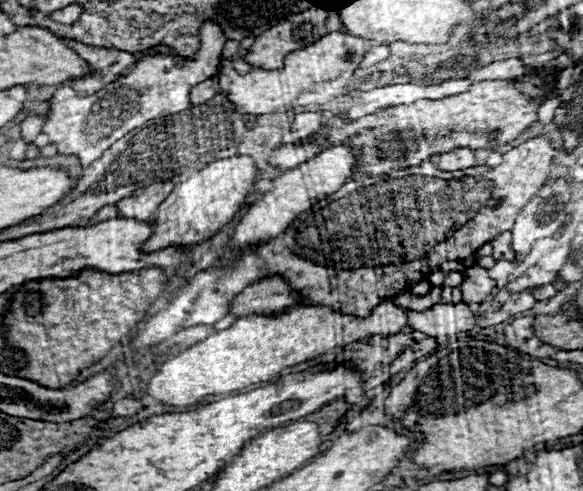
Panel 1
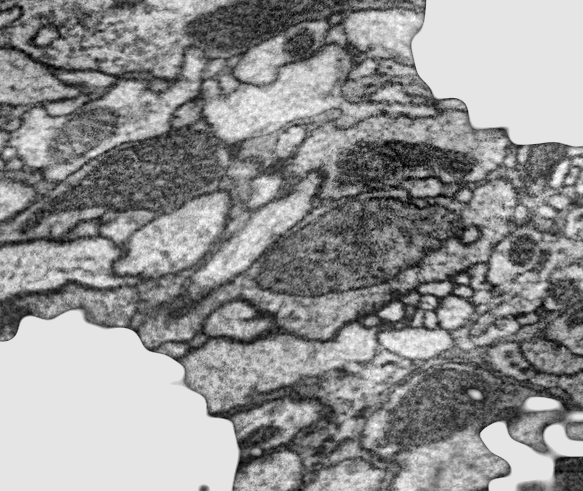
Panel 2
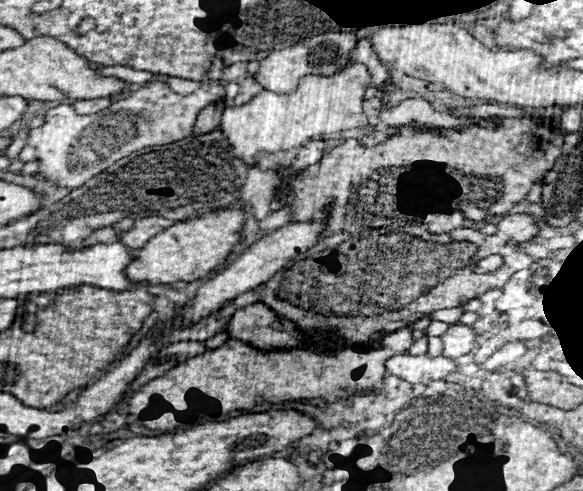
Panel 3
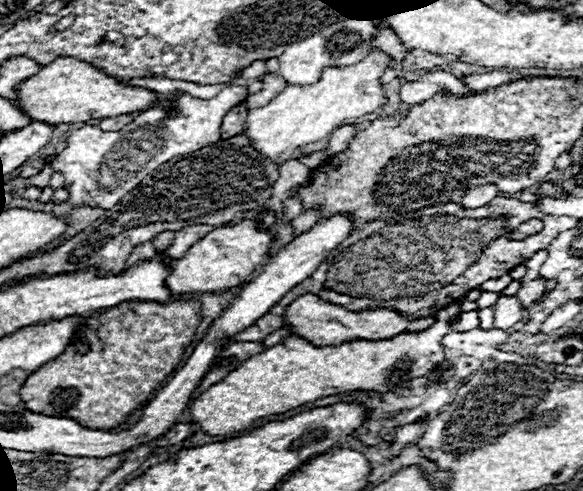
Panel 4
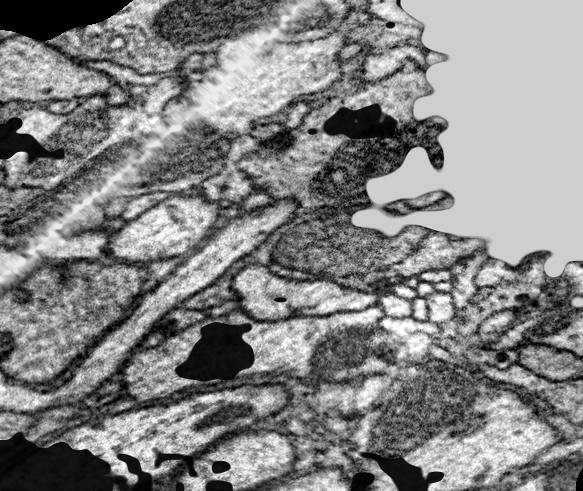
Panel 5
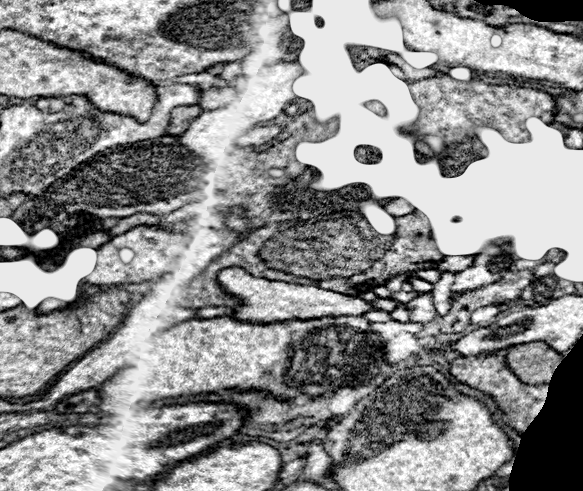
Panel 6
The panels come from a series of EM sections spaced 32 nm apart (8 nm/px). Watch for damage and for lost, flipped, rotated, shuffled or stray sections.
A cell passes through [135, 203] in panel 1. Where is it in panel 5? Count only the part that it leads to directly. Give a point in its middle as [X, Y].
[137, 205]

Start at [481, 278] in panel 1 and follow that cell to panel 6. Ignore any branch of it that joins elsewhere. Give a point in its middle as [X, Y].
[422, 310]

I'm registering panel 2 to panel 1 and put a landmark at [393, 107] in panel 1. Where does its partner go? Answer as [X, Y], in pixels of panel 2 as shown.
[375, 123]

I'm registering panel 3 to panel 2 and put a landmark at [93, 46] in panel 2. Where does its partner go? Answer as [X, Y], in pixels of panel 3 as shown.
[127, 41]

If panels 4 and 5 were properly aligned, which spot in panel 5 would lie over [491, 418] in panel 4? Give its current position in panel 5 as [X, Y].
[423, 418]

